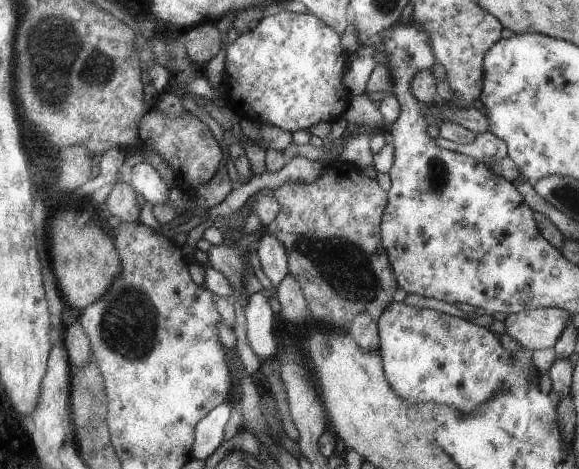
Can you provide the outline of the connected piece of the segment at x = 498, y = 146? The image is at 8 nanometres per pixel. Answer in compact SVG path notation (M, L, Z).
M492 132L479 133L476 140L471 144L457 144L456 142L451 142L451 140L439 137L434 139L434 141L439 148L471 156L486 165L495 164L500 159L508 156L507 144Z

